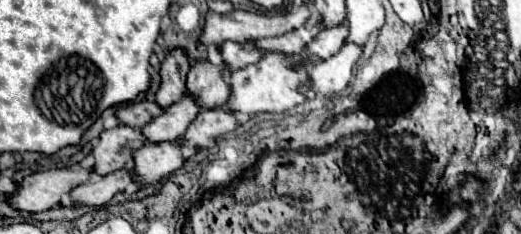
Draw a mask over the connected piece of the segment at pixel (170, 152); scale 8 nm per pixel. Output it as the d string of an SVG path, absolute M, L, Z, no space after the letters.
M181 139L173 143L147 143L135 151L135 181L139 185L157 183L169 173L181 169L185 165L185 157L181 155Z

